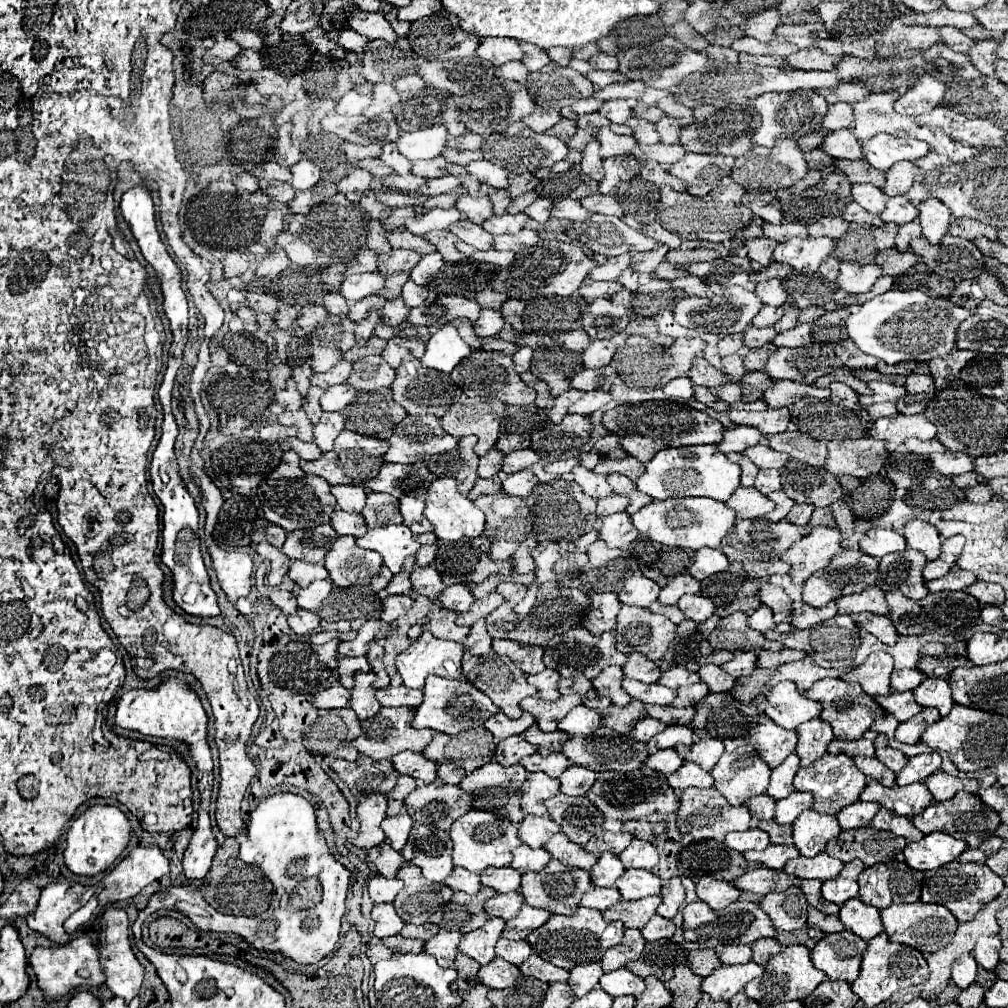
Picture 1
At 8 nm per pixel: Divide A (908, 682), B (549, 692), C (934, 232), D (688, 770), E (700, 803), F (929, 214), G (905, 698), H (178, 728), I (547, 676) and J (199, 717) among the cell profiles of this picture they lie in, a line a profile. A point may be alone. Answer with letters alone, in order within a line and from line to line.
A
B I
C F
D
E
G
H J

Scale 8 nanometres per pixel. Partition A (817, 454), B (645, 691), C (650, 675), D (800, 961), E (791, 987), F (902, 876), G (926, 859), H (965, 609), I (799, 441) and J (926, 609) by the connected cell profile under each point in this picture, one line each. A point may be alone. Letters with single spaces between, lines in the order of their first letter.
A I
B
C
D E
F
G
H J

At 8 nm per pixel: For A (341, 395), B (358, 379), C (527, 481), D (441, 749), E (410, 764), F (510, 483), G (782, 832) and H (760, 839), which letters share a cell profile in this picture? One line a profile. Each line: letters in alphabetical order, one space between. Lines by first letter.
A
B
C F
D
E
G
H

